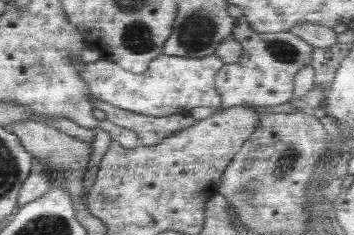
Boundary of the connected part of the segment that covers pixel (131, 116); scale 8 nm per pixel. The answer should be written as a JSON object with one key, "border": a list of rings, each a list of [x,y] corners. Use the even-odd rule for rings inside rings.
{"border":[[[87,94],[87,99],[91,105],[106,113],[107,120],[116,126],[134,131],[140,139],[140,146],[154,146],[160,144],[162,140],[168,138],[184,128],[190,128],[197,121],[191,116],[181,114],[171,114],[166,116],[150,116],[144,113],[130,112],[129,110],[118,108],[109,102],[102,102]]]}

